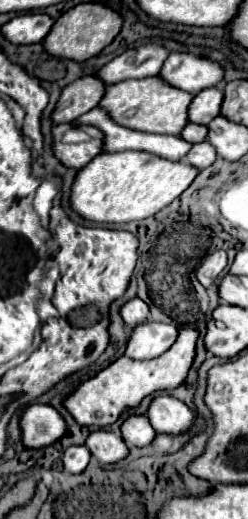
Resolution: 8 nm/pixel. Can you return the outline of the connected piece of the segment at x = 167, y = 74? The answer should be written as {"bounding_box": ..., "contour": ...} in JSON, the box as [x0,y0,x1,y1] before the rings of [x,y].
{"bounding_box":[158,53,224,95],"contour":[[[170,53],[158,73],[158,77],[170,87],[194,95],[202,89],[222,83],[222,75],[224,71],[218,63],[212,63],[210,59],[196,57],[190,53]]]}

